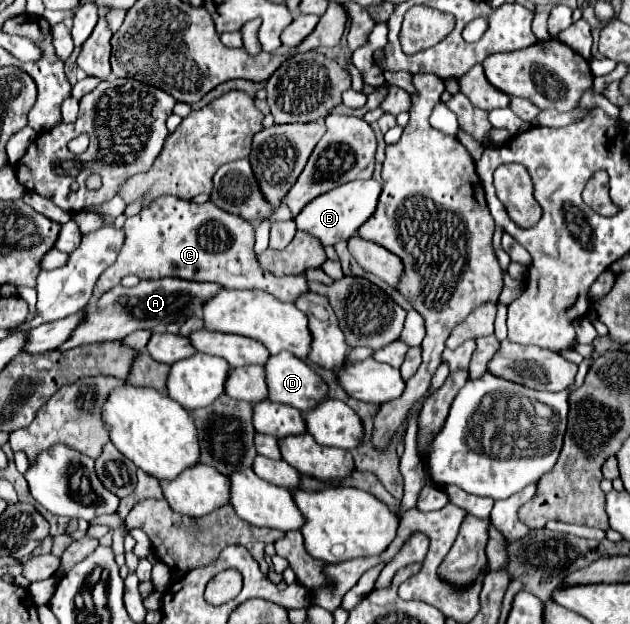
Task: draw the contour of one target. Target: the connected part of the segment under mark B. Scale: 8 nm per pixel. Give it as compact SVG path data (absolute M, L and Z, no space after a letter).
M373 178L347 182L345 186L333 188L329 190L329 194L321 194L321 198L315 198L315 202L305 206L305 210L301 210L301 214L295 218L297 228L301 232L307 232L309 236L317 236L323 246L335 246L337 242L355 236L359 226L373 216L373 212L377 210L379 194L381 194L381 184L375 182Z

